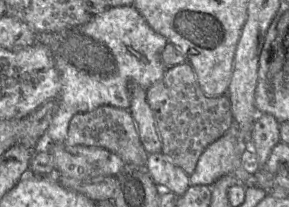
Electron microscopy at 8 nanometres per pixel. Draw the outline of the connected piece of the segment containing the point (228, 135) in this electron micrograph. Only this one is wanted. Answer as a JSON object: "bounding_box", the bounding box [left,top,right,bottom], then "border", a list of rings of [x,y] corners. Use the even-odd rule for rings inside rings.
{"bounding_box":[189,123,249,186],"border":[[[234,123],[219,139],[211,143],[200,155],[193,173],[189,176],[189,185],[211,186],[222,176],[239,170],[241,155],[249,146],[241,143],[237,137],[238,126]]]}

